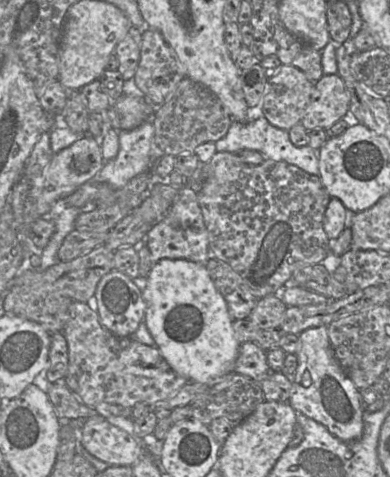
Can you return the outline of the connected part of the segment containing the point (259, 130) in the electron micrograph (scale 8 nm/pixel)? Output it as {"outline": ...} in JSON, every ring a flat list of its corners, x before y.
{"outline":[[259,116,247,123,232,122,227,134,215,142,217,152,239,153,242,150,255,150,265,159,285,161,312,175,319,175,319,161,316,151,306,145,296,147,292,144,289,133,271,125,264,116]]}

